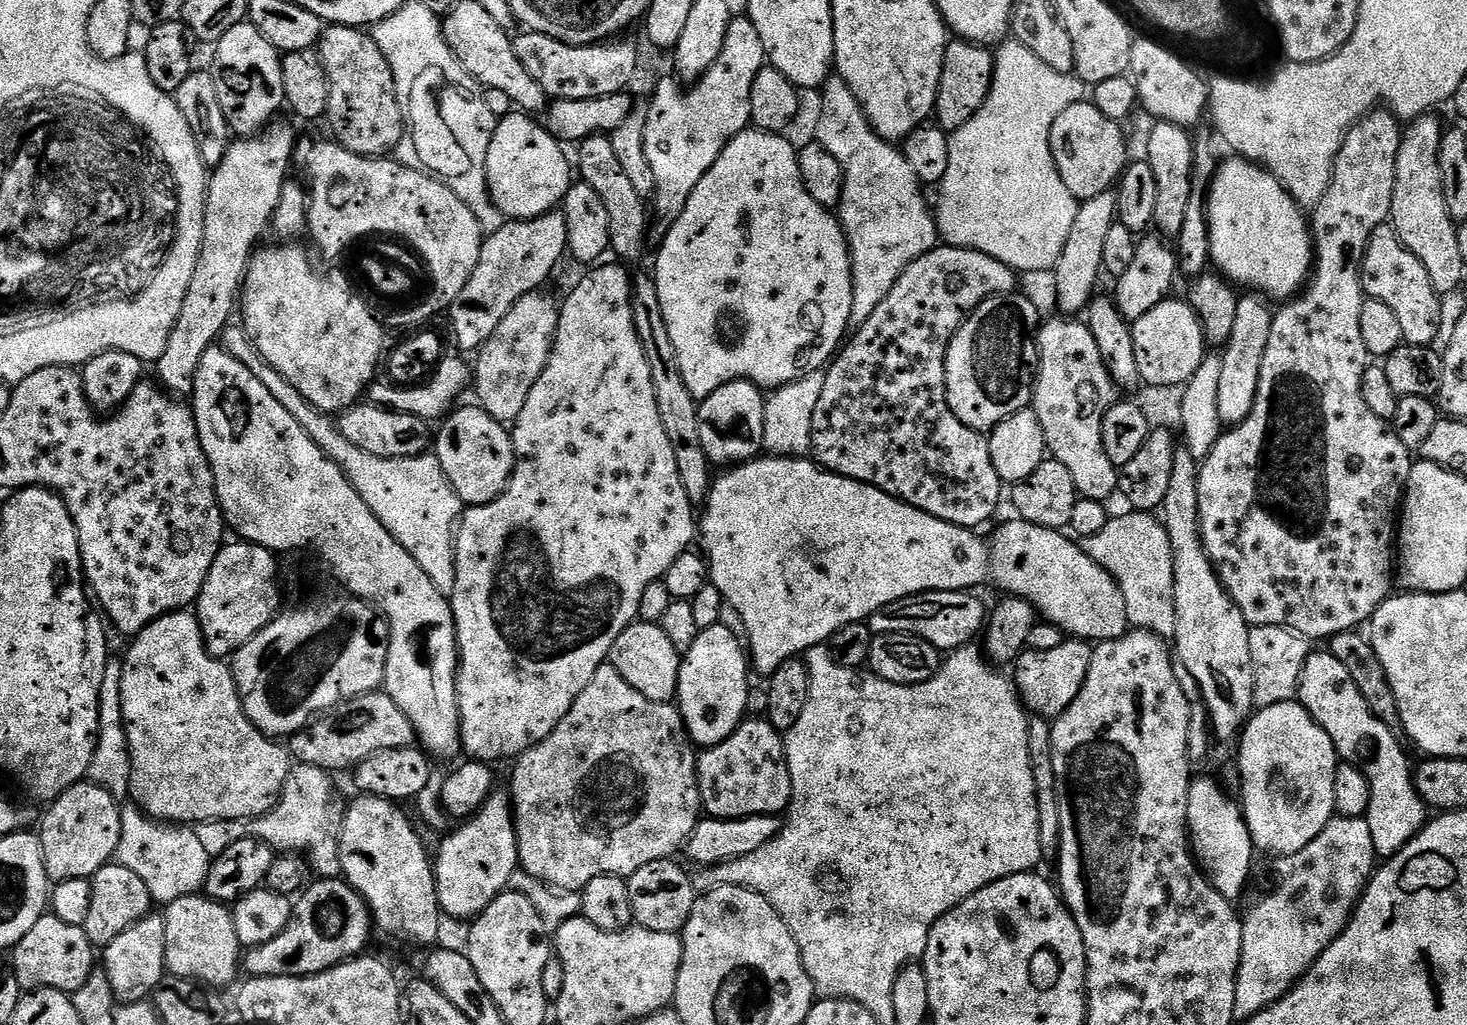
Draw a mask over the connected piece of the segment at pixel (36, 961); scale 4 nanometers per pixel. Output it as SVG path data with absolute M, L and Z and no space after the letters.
M46 914L38 922L34 922L34 930L22 938L15 948L11 949L14 978L21 989L53 988L59 992L73 993L78 991L92 977L98 968L98 952L86 938L83 928L70 926L70 922L62 922L62 918Z

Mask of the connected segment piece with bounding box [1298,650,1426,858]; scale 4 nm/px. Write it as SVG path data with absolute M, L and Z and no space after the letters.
M1331 650L1313 651L1300 675L1298 702L1312 715L1314 722L1330 734L1337 757L1343 763L1361 768L1370 782L1370 806L1367 821L1370 838L1374 838L1377 857L1395 856L1414 839L1426 823L1426 805L1416 789L1414 768L1399 744L1397 733L1391 732L1366 706L1366 698L1358 694L1350 670Z

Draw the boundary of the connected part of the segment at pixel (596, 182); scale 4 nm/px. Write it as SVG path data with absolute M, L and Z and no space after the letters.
M601 134L591 136L585 140L579 141L580 148L580 168L578 164L578 176L583 183L590 186L590 190L598 190L598 194L602 198L602 202L606 206L606 214L610 218L610 242L608 243L611 255L617 261L628 262L624 260L640 260L644 256L644 236L649 235L650 228L650 212L644 209L646 200L639 196L634 190L633 183L630 182L628 175L622 170L622 165L618 162L618 157L614 154L614 146L611 139L607 135Z

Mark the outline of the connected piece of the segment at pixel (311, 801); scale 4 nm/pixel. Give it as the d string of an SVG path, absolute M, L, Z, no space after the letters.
M296 764L284 783L280 800L264 816L255 820L207 820L195 825L196 833L206 854L220 856L235 840L252 836L263 840L272 849L284 854L303 854L311 871L320 878L336 878L340 871L340 822L342 808L336 805L336 792L332 789L333 777L318 766Z

